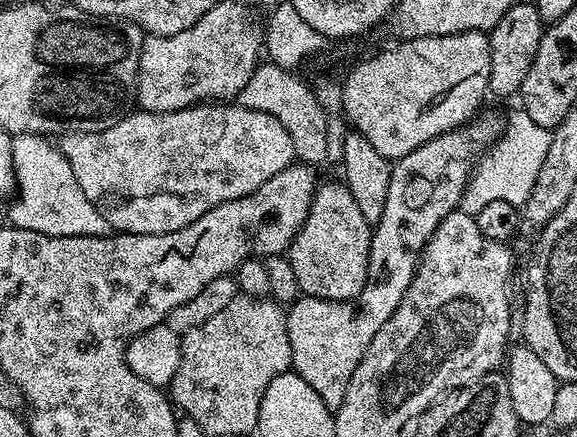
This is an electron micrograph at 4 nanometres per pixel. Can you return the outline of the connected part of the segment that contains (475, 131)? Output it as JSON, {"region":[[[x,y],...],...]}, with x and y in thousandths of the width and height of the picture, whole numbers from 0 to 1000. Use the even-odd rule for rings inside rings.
{"region":[[[837,270],[818,277],[815,284],[804,284],[794,297],[780,297],[764,311],[757,311],[750,320],[744,320],[737,330],[730,330],[730,339],[723,339],[716,348],[709,348],[709,357],[690,364],[679,378],[678,410],[674,412],[674,449],[667,449],[667,485],[660,485],[660,503],[648,510],[643,529],[643,584],[640,586],[640,622],[636,625],[636,648],[633,659],[617,682],[610,682],[605,691],[579,691],[577,686],[563,686],[562,682],[534,682],[530,677],[518,680],[508,693],[503,693],[501,707],[496,712],[497,757],[501,760],[501,796],[504,799],[504,835],[510,854],[522,860],[522,870],[529,870],[529,879],[536,879],[536,888],[542,888],[542,897],[549,897],[549,906],[556,906],[556,915],[563,915],[563,924],[582,941],[591,934],[591,915],[598,915],[598,888],[605,888],[605,860],[612,860],[612,842],[619,842],[619,833],[626,833],[626,815],[633,815],[633,805],[640,796],[640,787],[646,787],[646,769],[653,769],[653,760],[660,760],[660,751],[667,741],[667,732],[674,732],[674,723],[681,723],[681,714],[688,705],[688,696],[695,696],[695,686],[702,677],[702,668],[709,659],[709,650],[716,641],[719,618],[726,611],[726,584],[733,579],[737,558],[750,540],[750,531],[757,522],[757,513],[764,513],[764,503],[771,503],[771,494],[778,494],[801,465],[802,442],[809,428],[809,412],[816,403],[818,387],[827,364],[839,350],[841,334],[837,325],[847,330],[856,327],[868,304],[868,279],[858,270]]]}

